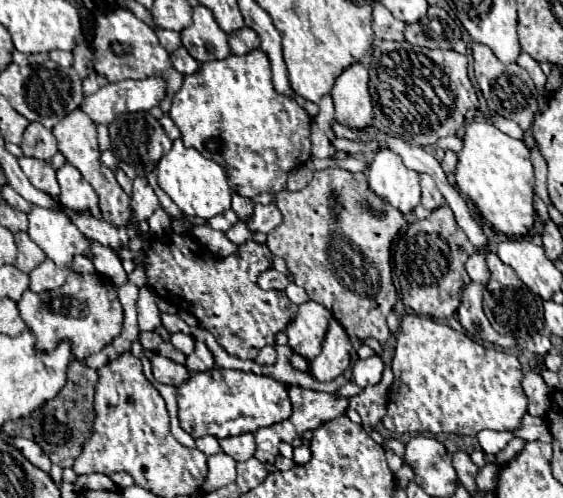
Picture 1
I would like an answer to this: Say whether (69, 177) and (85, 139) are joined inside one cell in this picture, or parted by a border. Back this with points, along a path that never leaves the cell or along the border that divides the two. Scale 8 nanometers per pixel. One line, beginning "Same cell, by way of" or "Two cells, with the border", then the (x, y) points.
Two cells, with the border (66, 163), (77, 168), (81, 176), (95, 189), (99, 197), (102, 219)

